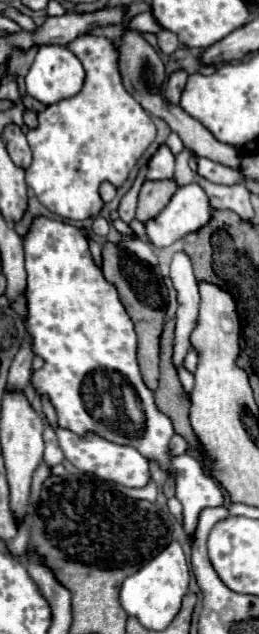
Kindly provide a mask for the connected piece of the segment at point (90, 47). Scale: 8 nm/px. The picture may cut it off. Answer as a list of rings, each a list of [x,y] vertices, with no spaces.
[[[79,36],[67,48],[83,64],[85,84],[79,94],[39,112],[39,126],[27,134],[33,152],[27,186],[53,214],[85,220],[95,218],[103,208],[103,200],[99,200],[99,184],[103,180],[113,182],[113,186],[121,186],[127,180],[131,168],[155,140],[155,124],[123,88],[117,70],[119,54],[109,38]]]

